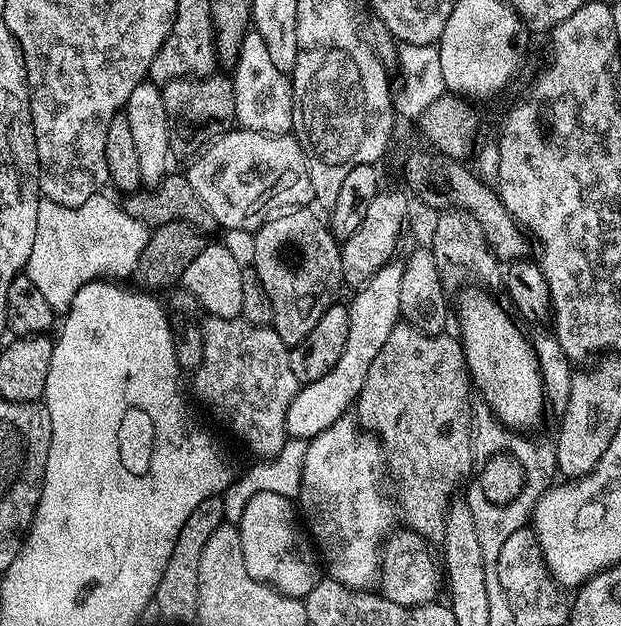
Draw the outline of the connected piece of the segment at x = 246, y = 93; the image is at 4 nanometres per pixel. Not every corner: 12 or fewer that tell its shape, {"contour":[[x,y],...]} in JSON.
{"contour":[[253,28],[232,68],[236,122],[293,131],[294,88]]}

